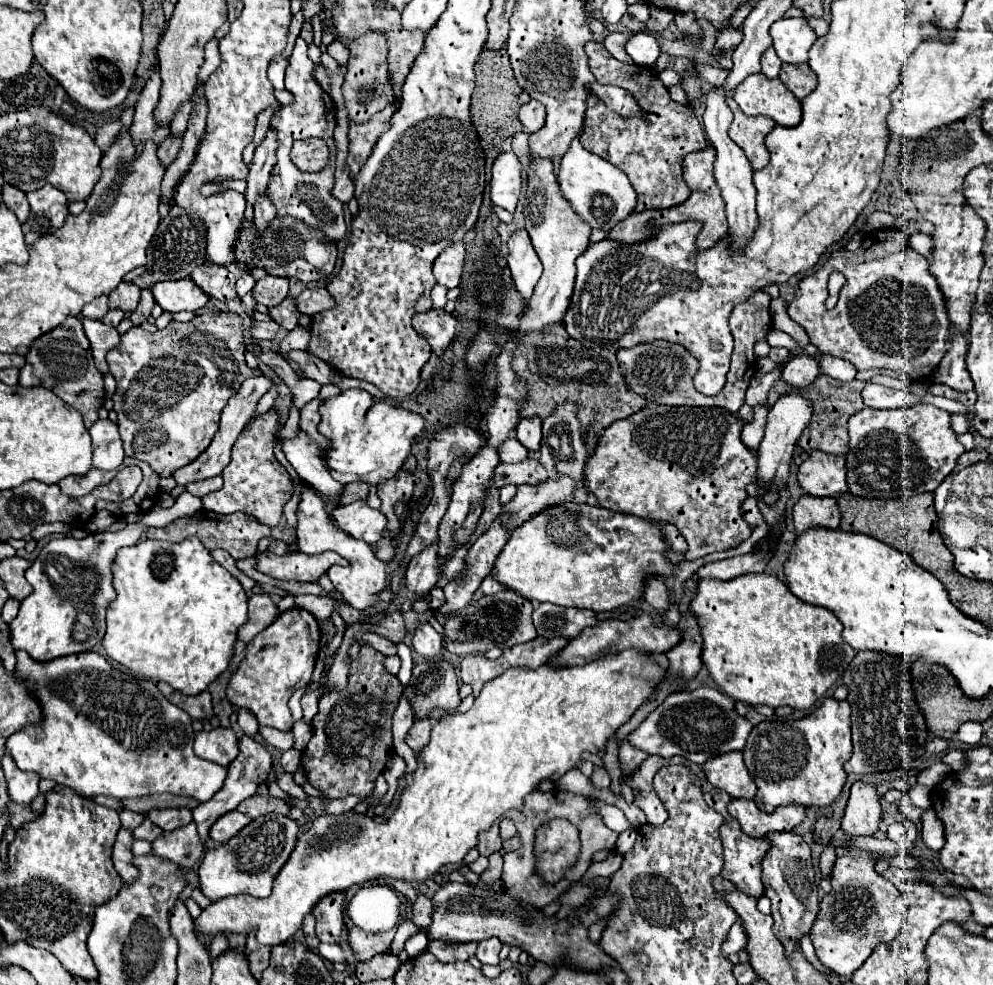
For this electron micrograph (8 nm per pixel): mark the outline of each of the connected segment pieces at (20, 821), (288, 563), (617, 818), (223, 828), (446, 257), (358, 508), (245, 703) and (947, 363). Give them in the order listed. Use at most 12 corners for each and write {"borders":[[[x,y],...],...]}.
{"borders":[[[11,803],[15,831],[37,817],[31,807]],[[333,551],[321,555],[257,553],[257,571],[289,581],[317,581],[331,565]],[[601,805],[601,819],[621,833],[633,829],[625,813],[613,805]],[[229,811],[211,827],[211,839],[225,843],[251,819]],[[451,243],[433,265],[439,285],[461,281],[465,245]],[[367,501],[337,507],[333,519],[345,533],[375,545],[387,517]],[[295,607],[247,645],[229,701],[291,731],[319,621]],[[955,333],[933,381],[971,391],[967,337]]]}

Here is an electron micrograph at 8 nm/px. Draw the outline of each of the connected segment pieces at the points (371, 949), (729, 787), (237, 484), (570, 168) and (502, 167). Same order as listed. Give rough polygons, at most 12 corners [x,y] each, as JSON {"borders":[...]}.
{"borders":[[[346,909],[349,943],[357,961],[387,953],[397,931],[367,933],[351,921]],[[741,751],[703,765],[705,777],[733,799],[755,799],[757,785]],[[279,413],[247,423],[207,511],[241,511],[267,527],[293,495],[273,455]],[[573,139],[559,185],[585,223],[611,231],[633,213],[629,177]],[[501,153],[493,165],[491,201],[515,213],[521,161]]]}

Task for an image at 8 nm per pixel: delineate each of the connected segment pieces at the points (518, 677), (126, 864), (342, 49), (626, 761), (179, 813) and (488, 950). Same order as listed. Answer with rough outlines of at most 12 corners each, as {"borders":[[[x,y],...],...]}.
{"borders":[[[635,649],[507,669],[433,725],[389,817],[309,821],[269,899],[197,933],[293,939],[333,891],[421,883],[653,697]],[[121,829],[113,865],[125,885],[139,875],[133,865],[133,835]],[[337,39],[327,47],[337,63],[347,63],[349,49]],[[627,737],[619,747],[619,759],[627,771],[641,765],[645,751],[633,747]],[[153,809],[147,817],[163,831],[193,821],[189,809]],[[497,937],[479,943],[475,957],[497,965],[501,941]]]}

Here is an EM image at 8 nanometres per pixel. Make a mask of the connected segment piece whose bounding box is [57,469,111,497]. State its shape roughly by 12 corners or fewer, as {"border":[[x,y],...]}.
{"border":[[89,469],[69,475],[57,485],[69,497],[85,497],[107,483],[107,471]]}

